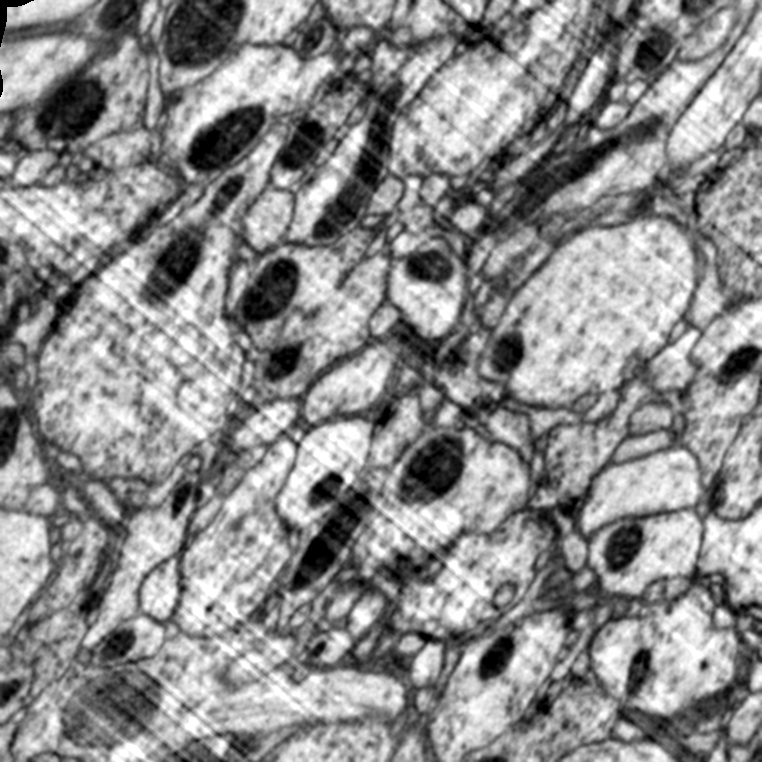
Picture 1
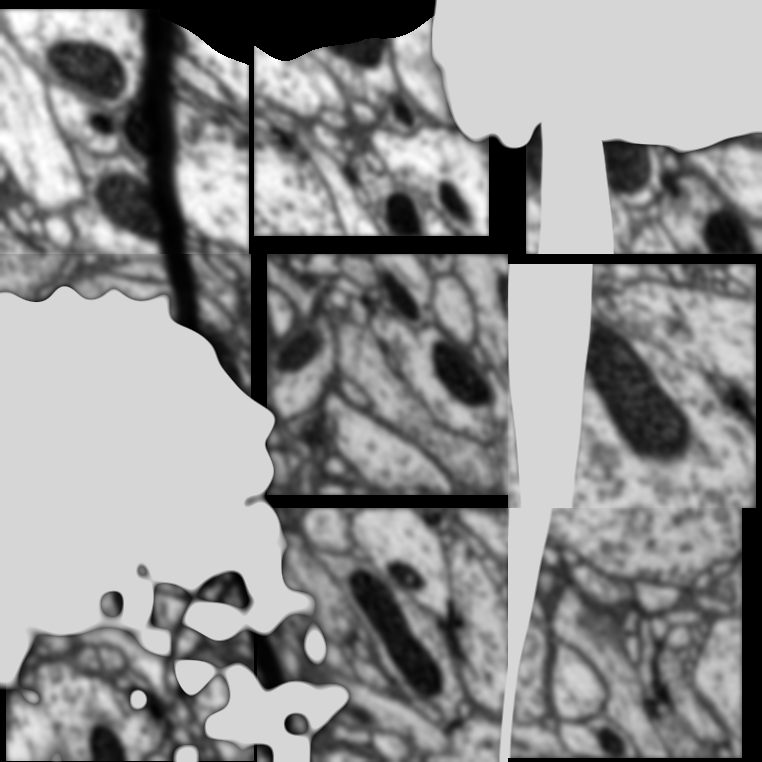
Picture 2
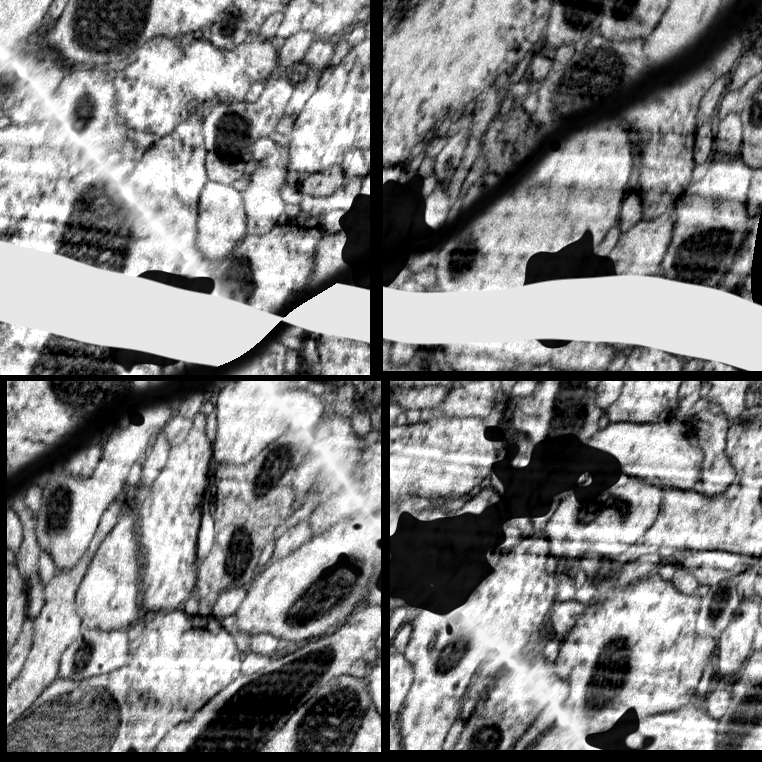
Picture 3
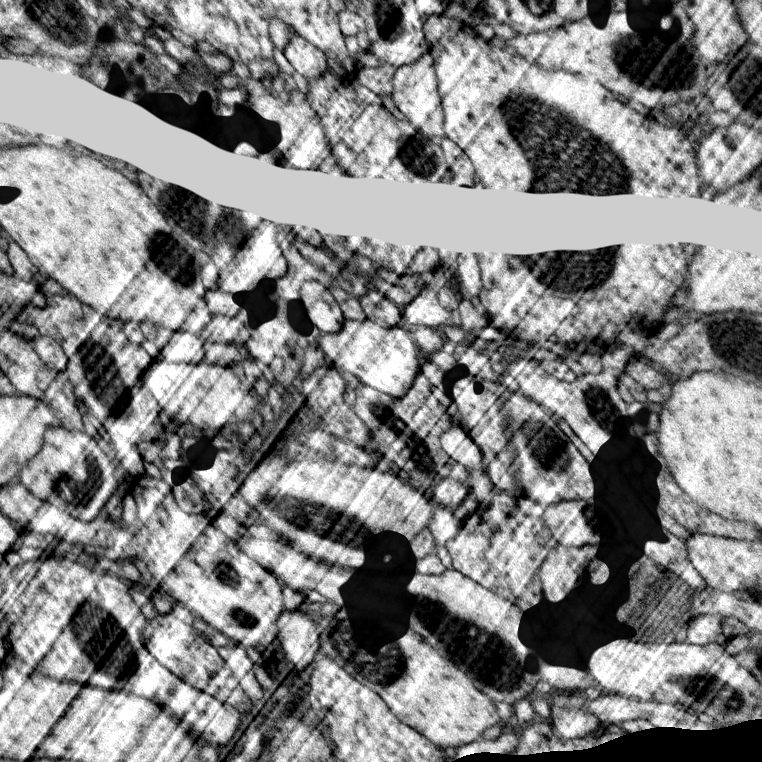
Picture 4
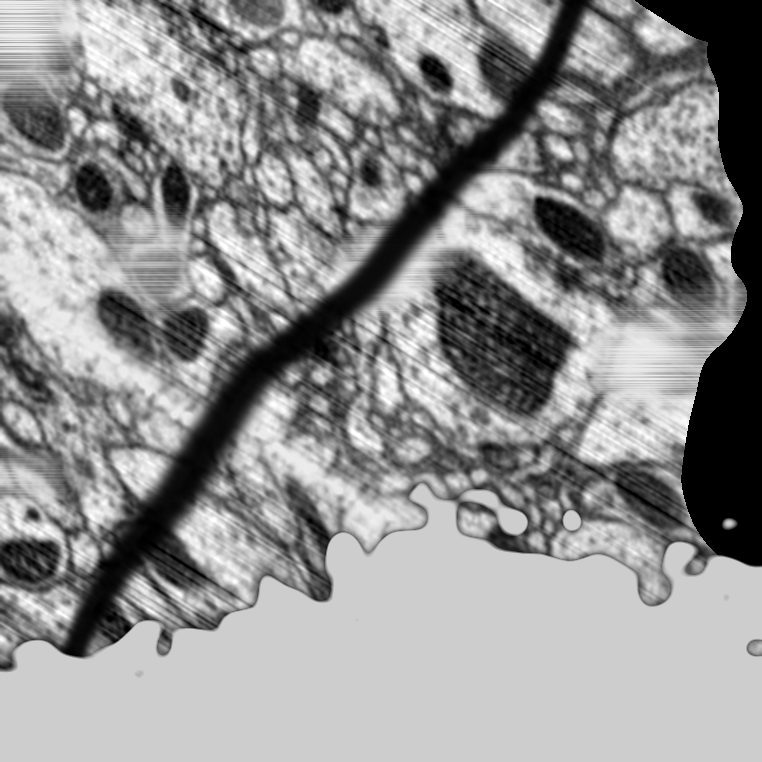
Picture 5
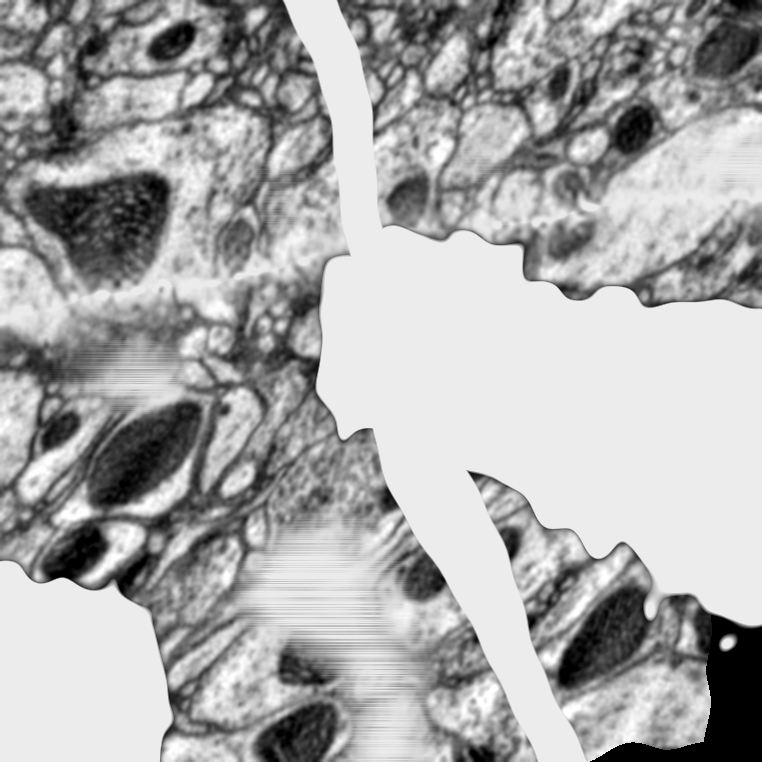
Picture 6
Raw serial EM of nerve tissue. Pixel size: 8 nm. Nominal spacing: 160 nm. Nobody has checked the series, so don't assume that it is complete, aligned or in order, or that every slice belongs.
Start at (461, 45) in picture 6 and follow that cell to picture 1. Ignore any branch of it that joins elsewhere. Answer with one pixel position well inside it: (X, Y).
(384, 198)

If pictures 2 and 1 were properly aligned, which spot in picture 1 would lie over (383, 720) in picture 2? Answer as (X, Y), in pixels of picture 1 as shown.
(346, 619)

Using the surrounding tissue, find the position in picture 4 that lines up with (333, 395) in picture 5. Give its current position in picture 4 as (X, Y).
(425, 324)

